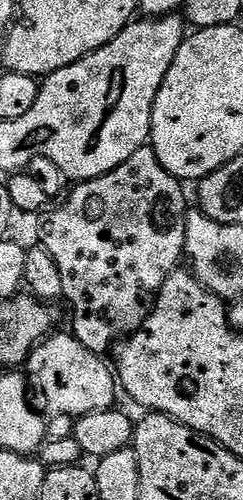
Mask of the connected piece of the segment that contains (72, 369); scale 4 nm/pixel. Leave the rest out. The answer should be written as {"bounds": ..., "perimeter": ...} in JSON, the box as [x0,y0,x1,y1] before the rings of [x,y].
{"bounds":[24,334,120,417],"perimeter":[[[51,334],[35,347],[24,364],[28,380],[28,394],[33,406],[43,416],[68,415],[81,417],[97,411],[108,411],[115,406],[114,398],[120,395],[115,372],[103,356],[89,351],[73,334]]]}

